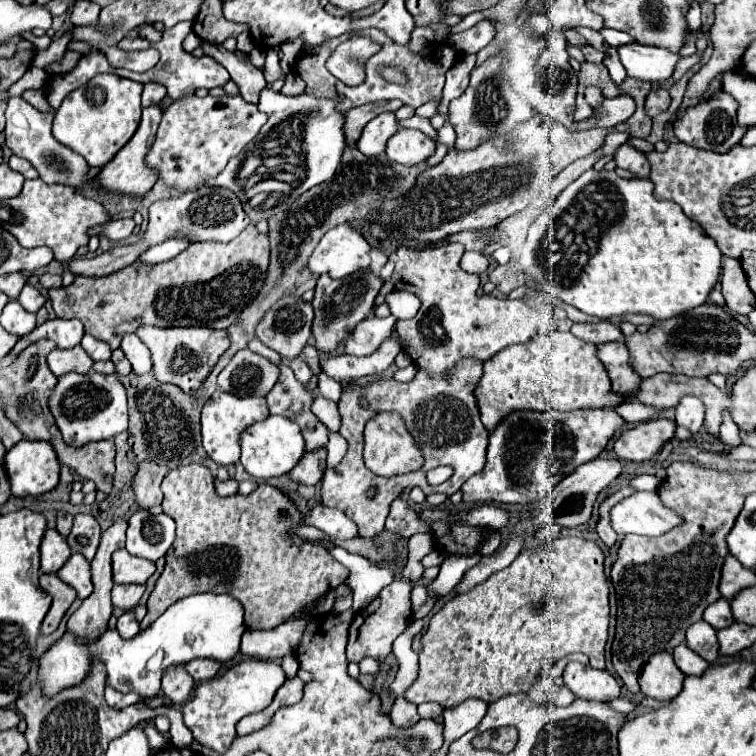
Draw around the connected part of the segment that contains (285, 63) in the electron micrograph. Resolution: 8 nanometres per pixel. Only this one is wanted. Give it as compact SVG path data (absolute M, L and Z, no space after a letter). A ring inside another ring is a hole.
M296 38L295 40L289 40L283 43L281 47L282 56L280 59L280 66L285 73L288 73L292 69L292 65L295 61L295 57L303 46L303 39Z

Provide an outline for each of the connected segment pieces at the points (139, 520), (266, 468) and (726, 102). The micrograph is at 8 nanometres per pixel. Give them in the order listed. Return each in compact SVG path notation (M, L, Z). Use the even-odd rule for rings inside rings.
M137 510L129 518L125 540L125 548L129 554L155 562L167 554L173 540L175 540L175 522L167 514L153 516L147 510Z
M269 416L261 422L251 424L251 428L247 428L239 440L241 440L241 464L255 480L269 480L287 474L305 454L305 440L301 436L299 426L283 416Z
M719 92L713 100L709 102L701 102L695 108L689 108L675 124L675 136L695 148L703 148L703 150L715 150L719 154L729 152L735 144L741 142L745 128L741 128L737 124L737 104L733 100L733 96L729 96L727 92Z

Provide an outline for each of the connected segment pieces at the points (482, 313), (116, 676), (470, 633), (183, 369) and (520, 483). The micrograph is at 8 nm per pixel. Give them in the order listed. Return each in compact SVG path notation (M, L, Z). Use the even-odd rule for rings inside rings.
M457 242L427 246L425 250L411 250L407 246L397 248L397 264L391 280L381 288L383 294L391 290L409 290L421 298L421 308L411 320L397 320L395 328L407 338L407 350L415 354L415 366L429 376L449 374L459 360L475 358L489 360L499 352L499 346L519 344L533 338L539 312L533 310L527 300L477 296L479 278L461 270L459 260L463 246Z
M193 594L167 608L149 628L135 638L121 638L117 630L107 628L97 640L81 640L73 632L65 632L41 658L37 668L37 686L45 698L83 684L91 672L91 664L99 660L105 666L105 684L117 692L139 692L143 698L159 694L159 682L167 668L187 664L195 658L211 658L219 662L231 660L239 652L245 632L243 606L227 594Z
M557 538L551 540L547 544L543 544L541 548L525 548L519 552L519 556L505 568L499 570L495 574L491 574L483 584L475 586L471 592L459 594L455 598L451 598L429 622L427 632L421 636L421 652L419 652L419 674L413 680L413 684L405 690L403 698L413 702L413 704L421 704L421 702L437 702L441 704L445 710L447 708L455 708L457 704L461 704L467 698L479 698L487 704L499 700L501 696L507 694L519 694L519 692L527 692L539 678L539 670L551 666L553 662L557 662L563 656L569 656L573 652L583 652L589 656L589 664L593 668L603 670L605 668L605 656L603 656L603 648L605 648L605 640L607 640L607 626L609 626L609 588L607 588L607 580L603 574L603 552L601 548L591 542L591 540L583 540L583 538Z
M141 326L135 334L151 350L155 378L159 382L177 384L185 392L193 392L205 382L207 374L213 370L215 362L229 346L229 338L225 330L211 330L205 326L191 326L191 328Z
M613 406L571 412L509 412L489 434L487 464L463 486L465 502L529 504L545 498L553 486L591 458L597 458L617 428L627 422Z

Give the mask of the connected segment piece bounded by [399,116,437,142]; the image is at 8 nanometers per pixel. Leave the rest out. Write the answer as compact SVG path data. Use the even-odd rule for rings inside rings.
M411 116L411 118L407 118L407 120L401 120L399 124L401 124L401 128L415 128L415 130L421 130L425 136L429 136L431 140L437 142L437 130L431 126L431 120L429 120L429 118Z

